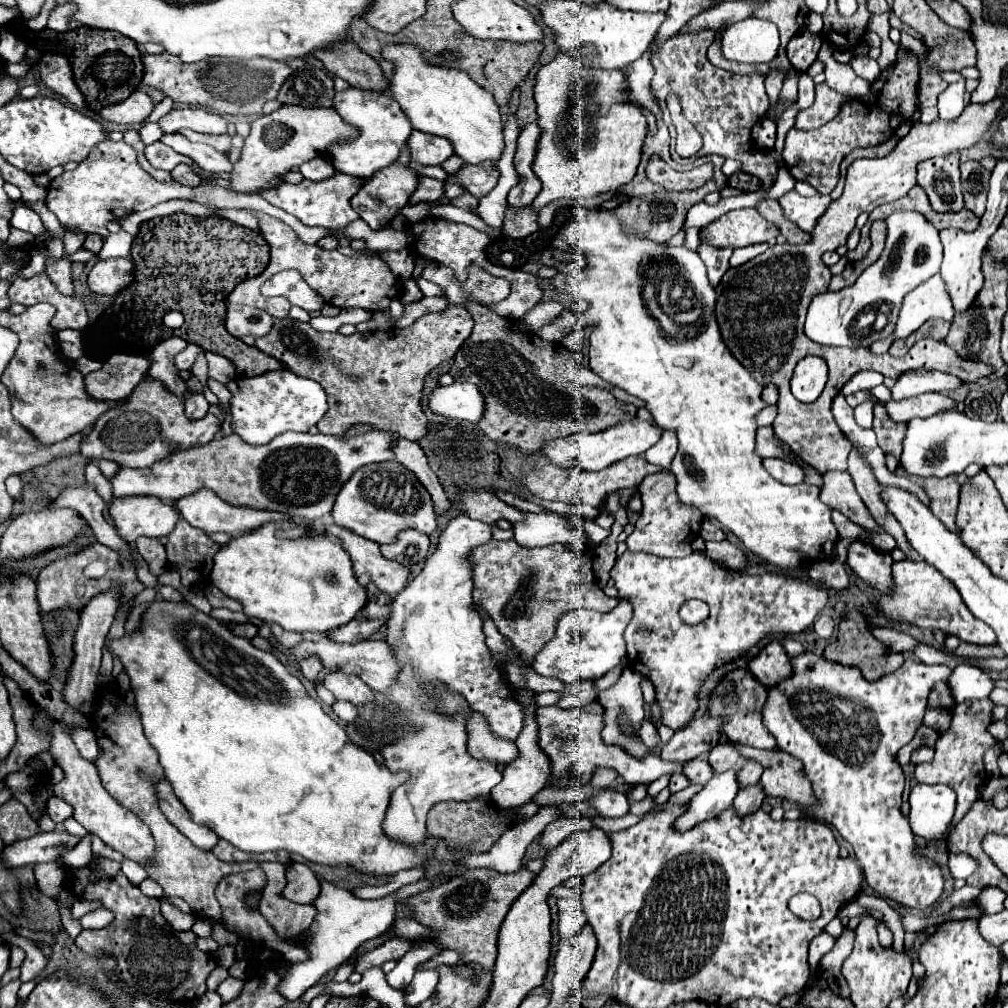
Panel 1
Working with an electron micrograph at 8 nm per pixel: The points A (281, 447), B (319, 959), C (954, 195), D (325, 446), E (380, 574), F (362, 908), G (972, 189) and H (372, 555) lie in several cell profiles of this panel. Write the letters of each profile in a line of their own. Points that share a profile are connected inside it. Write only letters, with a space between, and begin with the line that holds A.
A D
B F
C
E H
G

